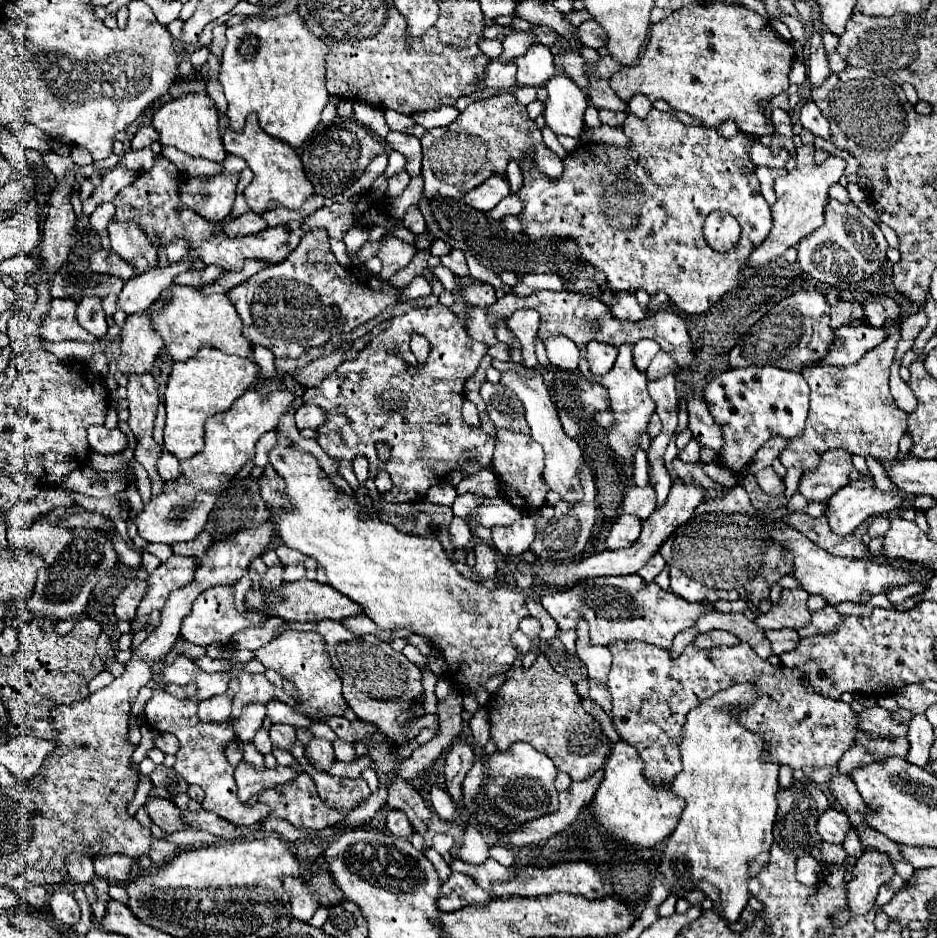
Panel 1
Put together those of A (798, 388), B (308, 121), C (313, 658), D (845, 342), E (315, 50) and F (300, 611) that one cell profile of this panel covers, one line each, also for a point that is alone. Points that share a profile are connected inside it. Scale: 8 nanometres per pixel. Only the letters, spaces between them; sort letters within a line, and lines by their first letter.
A
B E
C
D
F

